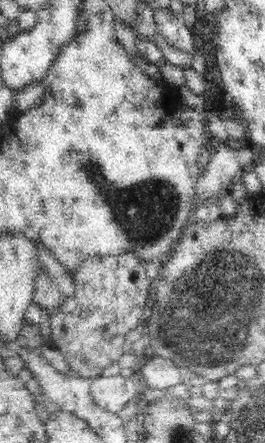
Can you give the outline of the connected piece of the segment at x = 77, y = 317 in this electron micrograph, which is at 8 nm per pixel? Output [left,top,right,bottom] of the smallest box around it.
[46,252,155,376]

